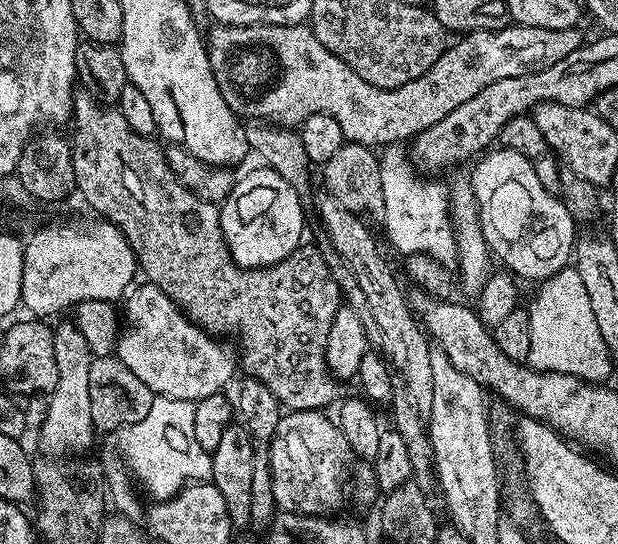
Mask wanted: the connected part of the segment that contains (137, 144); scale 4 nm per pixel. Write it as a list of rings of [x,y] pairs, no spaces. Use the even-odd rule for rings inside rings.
[[[86,90],[75,93],[74,124],[69,141],[78,195],[83,195],[84,202],[95,211],[92,213],[96,217],[116,224],[123,231],[135,252],[138,271],[142,275],[144,272],[150,283],[165,290],[165,294],[169,294],[169,298],[200,328],[212,334],[239,332],[237,348],[241,353],[242,371],[244,368],[250,379],[265,382],[284,409],[292,412],[326,409],[326,404],[335,396],[334,386],[319,384],[317,377],[307,376],[307,370],[313,366],[313,356],[319,358],[324,355],[329,328],[341,305],[339,284],[326,258],[315,248],[300,246],[276,264],[243,268],[235,262],[227,248],[219,224],[220,209],[197,198],[193,190],[178,180],[166,160],[164,145],[158,139],[133,130],[118,107],[104,106]]]

